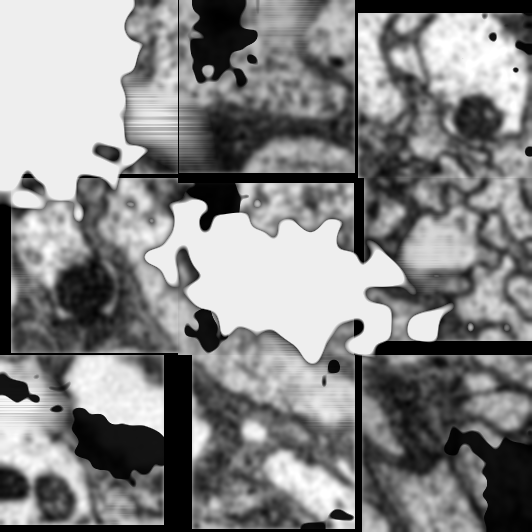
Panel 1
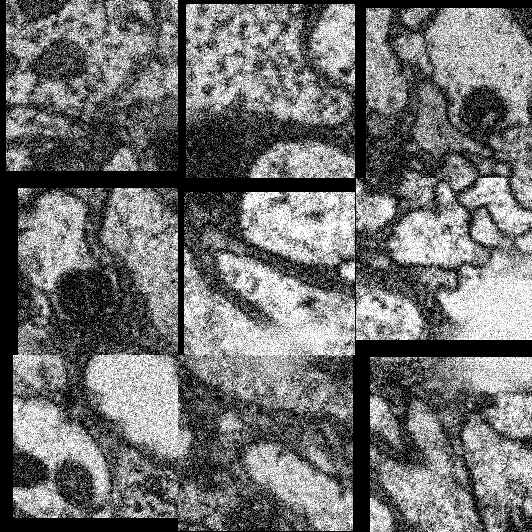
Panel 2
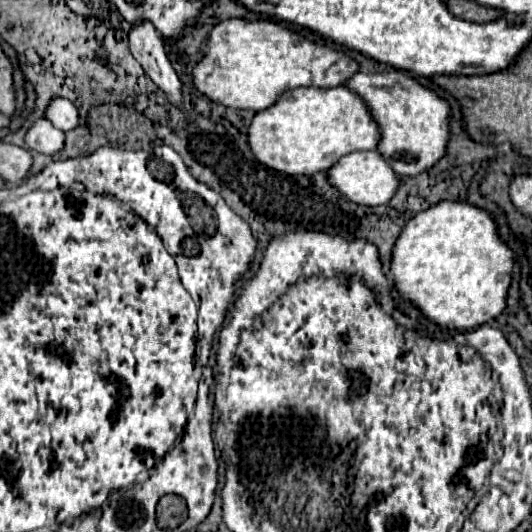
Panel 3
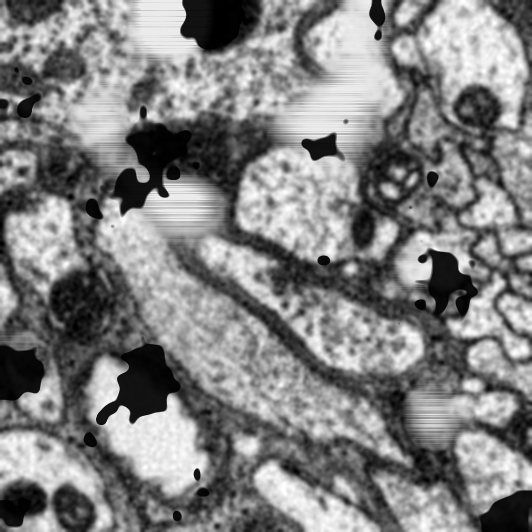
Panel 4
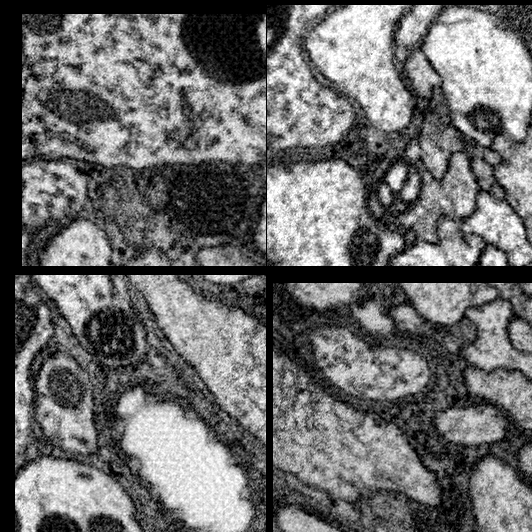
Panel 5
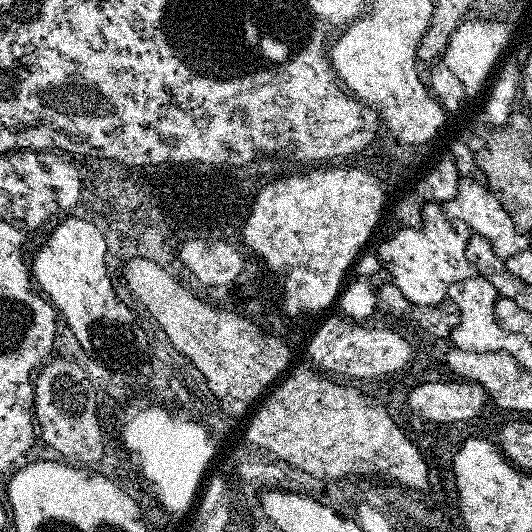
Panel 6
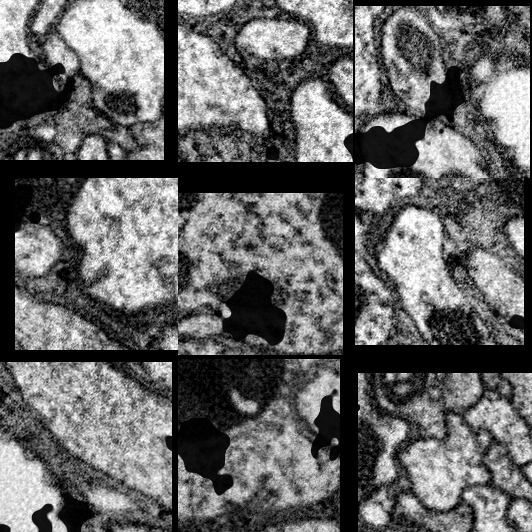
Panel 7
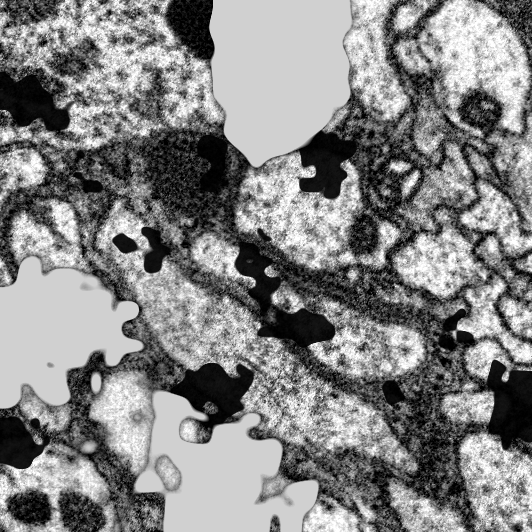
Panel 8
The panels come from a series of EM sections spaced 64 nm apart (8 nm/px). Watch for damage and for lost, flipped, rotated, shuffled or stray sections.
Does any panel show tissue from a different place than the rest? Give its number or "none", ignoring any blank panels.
3

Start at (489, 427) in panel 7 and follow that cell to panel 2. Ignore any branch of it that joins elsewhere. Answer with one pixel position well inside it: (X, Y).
(492, 190)

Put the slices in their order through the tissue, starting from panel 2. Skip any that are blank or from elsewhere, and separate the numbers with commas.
2, 1, 4, 8, 5, 6, 7

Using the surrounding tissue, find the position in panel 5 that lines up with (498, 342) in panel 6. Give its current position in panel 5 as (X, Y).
(512, 364)

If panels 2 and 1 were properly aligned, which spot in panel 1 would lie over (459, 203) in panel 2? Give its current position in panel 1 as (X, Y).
(467, 204)

